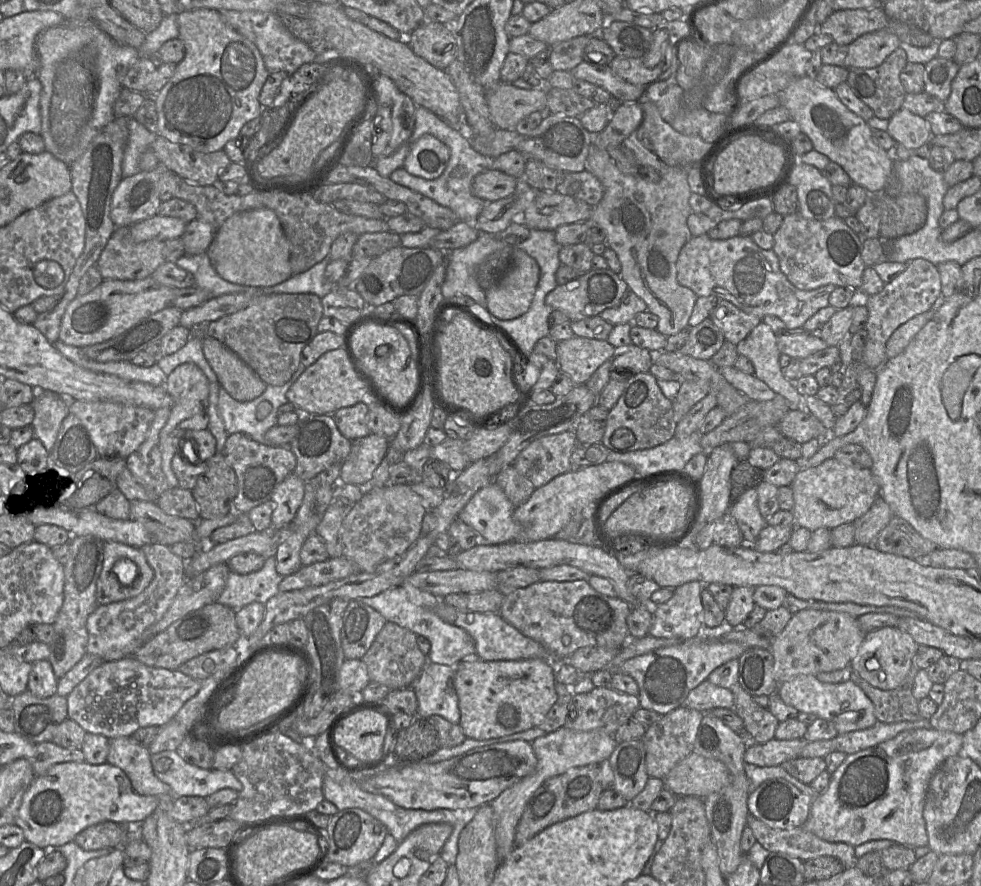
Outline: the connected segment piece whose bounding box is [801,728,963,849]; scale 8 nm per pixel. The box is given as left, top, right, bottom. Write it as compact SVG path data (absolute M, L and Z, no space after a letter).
M917 728L905 730L890 740L847 754L843 763L831 774L828 788L814 798L810 816L801 827L825 841L843 842L854 847L878 839L888 839L913 849L927 846L923 809L929 782L947 758L960 753L962 743L961 734L934 728Z

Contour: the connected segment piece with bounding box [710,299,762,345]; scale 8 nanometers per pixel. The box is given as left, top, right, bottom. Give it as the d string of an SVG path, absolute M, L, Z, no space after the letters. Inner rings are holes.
M719 300L710 314L713 323L727 341L737 345L762 322L762 318L748 314L727 300Z

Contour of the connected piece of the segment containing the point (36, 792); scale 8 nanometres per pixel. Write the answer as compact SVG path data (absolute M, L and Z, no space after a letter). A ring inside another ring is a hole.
M86 761L65 762L51 766L43 774L34 778L24 793L15 824L23 830L26 841L44 849L47 846L62 846L74 841L78 833L100 822L143 822L155 811L157 805L158 798L156 796L137 794L128 776L117 766L107 762L99 765L91 765Z

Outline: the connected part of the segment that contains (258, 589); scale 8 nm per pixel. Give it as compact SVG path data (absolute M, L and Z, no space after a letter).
M267 557L260 570L249 574L230 571L226 586L217 602L235 612L253 602L264 605L280 592L278 586L283 577L277 573L275 562L275 557Z

